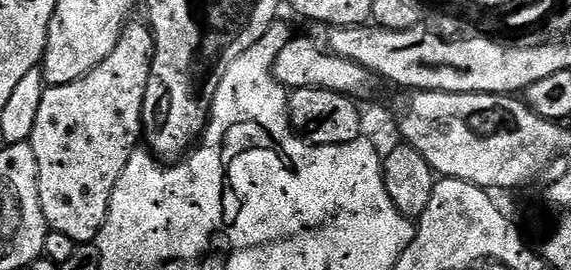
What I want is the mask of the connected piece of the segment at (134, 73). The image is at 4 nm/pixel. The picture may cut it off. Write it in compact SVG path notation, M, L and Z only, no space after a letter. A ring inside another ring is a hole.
M128 24L113 55L80 81L44 88L30 145L37 155L41 211L50 231L61 231L76 243L98 238L109 199L125 163L141 141L143 104L155 54L155 37L146 24Z

